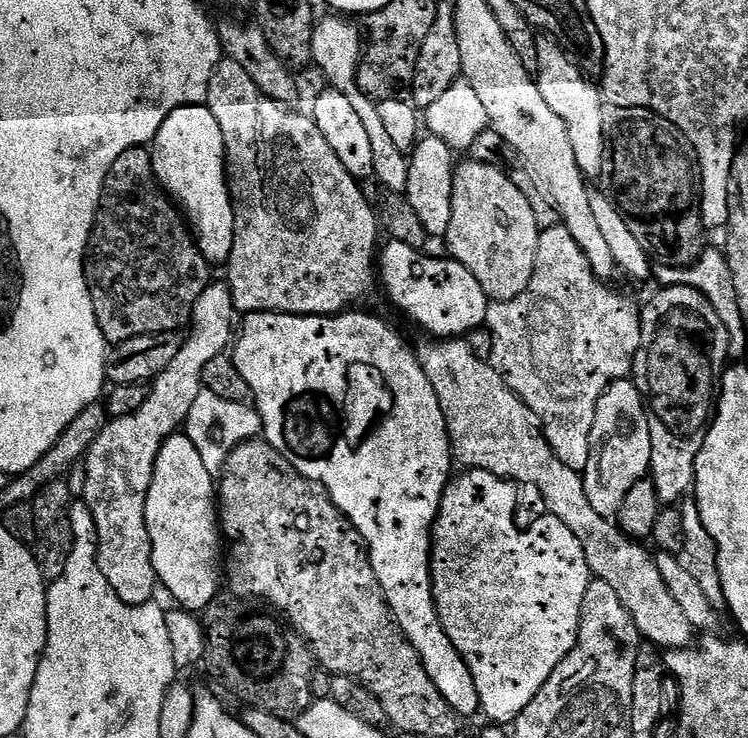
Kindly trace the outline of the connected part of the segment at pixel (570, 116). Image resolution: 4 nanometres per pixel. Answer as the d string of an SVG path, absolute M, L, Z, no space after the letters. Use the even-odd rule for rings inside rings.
M551 38L541 39L538 43L538 68L534 73L536 85L542 90L542 98L566 122L566 134L570 134L570 147L578 158L578 166L589 181L600 179L602 170L602 150L604 135L602 134L602 114L606 101L601 89L596 88L583 70L572 61L572 57Z

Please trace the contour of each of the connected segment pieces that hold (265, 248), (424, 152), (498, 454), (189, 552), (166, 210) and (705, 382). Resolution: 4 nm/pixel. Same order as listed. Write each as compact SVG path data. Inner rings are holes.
M224 58L217 64L212 77L210 78L210 86L208 87L208 98L206 106L214 114L214 118L218 118L218 126L222 130L222 138L224 139L224 172L228 176L228 193L232 199L234 206L234 250L230 250L230 258L226 265L228 277L226 283L232 301L236 307L236 312L240 314L247 314L249 312L289 312L291 316L335 316L345 310L351 309L359 300L364 300L371 294L375 288L378 288L378 268L374 261L378 256L378 243L376 244L376 232L378 236L378 225L376 223L376 212L370 206L370 202L364 197L364 189L361 181L356 180L351 174L350 170L346 170L346 166L342 166L342 162L338 162L338 154L334 154L334 150L330 150L330 142L326 142L326 138L322 134L322 130L318 130L316 121L312 119L311 115L300 112L295 112L295 107L280 104L277 100L272 100L266 94L262 94L262 90L258 90L258 86L254 86L254 82L250 82L250 74L246 74L246 70L242 70L242 66L238 66L238 62Z
M407 99L381 100L377 103L376 109L386 131L390 133L390 139L394 142L394 146L398 146L398 150L402 150L405 154L410 153L408 156L410 182L406 182L406 190L404 191L404 195L408 197L410 202L410 207L417 212L429 237L447 237L450 230L452 187L456 173L452 148L446 146L446 142L442 142L442 138L429 135L425 135L424 140L420 140L416 144L416 131L421 131L422 120L417 109ZM415 144L416 149L411 152L411 148Z
M440 338L428 343L432 344L418 348L420 365L426 378L430 378L430 386L434 386L434 394L438 394L455 463L464 464L460 466L468 470L481 468L513 482L529 480L540 491L548 507L545 509L574 530L593 577L609 584L614 594L622 598L622 606L634 618L641 637L664 650L687 649L684 647L694 635L692 623L670 590L666 590L653 553L648 553L643 543L625 536L609 517L590 506L583 475L570 470L566 462L558 462L548 439L542 435L539 418L504 385L491 363L479 360L463 339Z
M187 434L171 436L162 446L154 466L154 478L146 498L146 526L152 543L152 561L156 579L177 600L181 609L192 604L207 608L218 595L216 588L216 536L218 540L218 488L214 474L206 470L198 455L198 446L190 442Z
M144 146L126 150L126 154L122 154L118 158L118 162L114 162L114 166L110 166L110 174L106 174L104 189L100 195L100 209L96 212L96 221L88 234L88 249L84 252L84 277L90 290L90 298L94 302L96 321L102 330L105 341L109 345L115 346L135 336L153 336L159 332L180 332L187 329L192 323L192 311L198 302L198 298L202 298L202 294L208 289L210 283L208 271L210 271L208 259L198 250L196 241L183 215L156 181L156 175L152 169L151 151Z
M670 285L668 287L661 287L657 292L657 296L648 305L643 305L640 314L640 345L632 363L631 379L638 386L638 390L644 399L644 404L648 408L648 421L650 422L650 462L652 463L650 479L654 482L654 486L658 490L658 498L661 505L676 506L693 491L696 483L696 459L702 450L702 442L706 442L708 426L712 423L712 418L716 411L720 378L723 376L724 369L730 360L728 354L729 335L726 326L723 325L722 319L718 318L718 314L715 313L714 306L697 289L691 288L688 285Z

